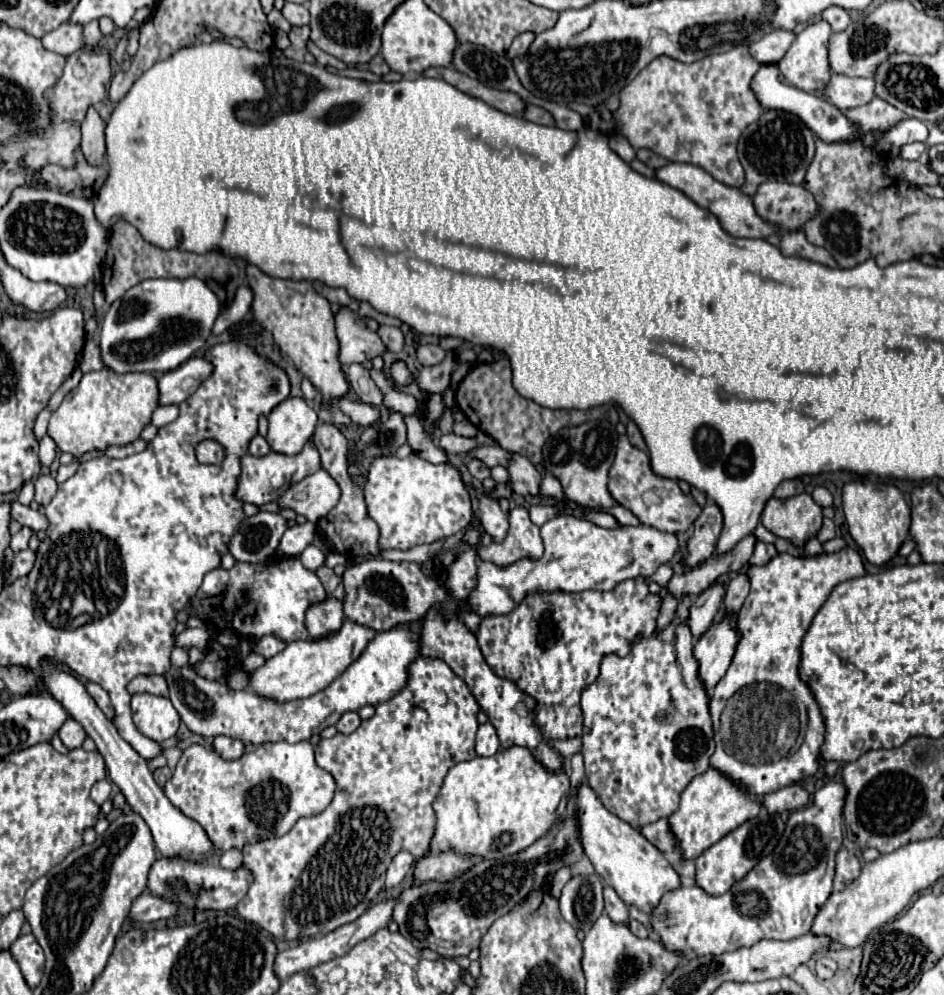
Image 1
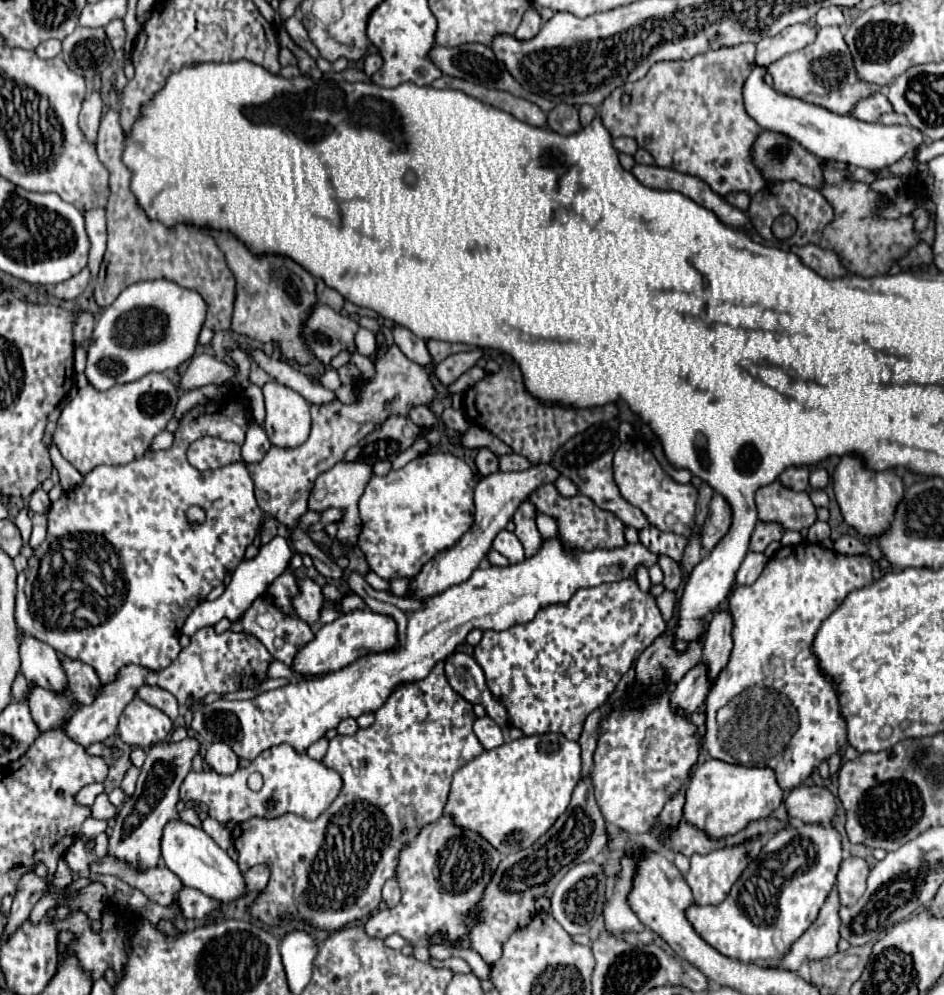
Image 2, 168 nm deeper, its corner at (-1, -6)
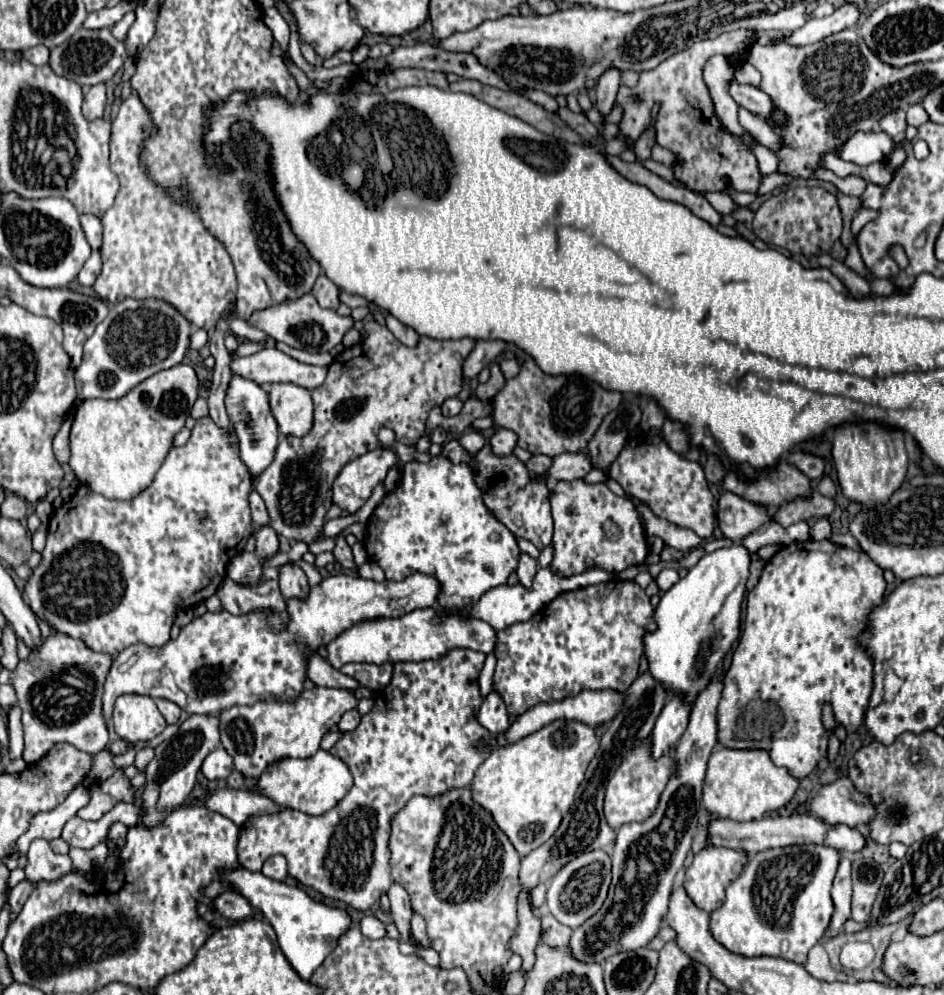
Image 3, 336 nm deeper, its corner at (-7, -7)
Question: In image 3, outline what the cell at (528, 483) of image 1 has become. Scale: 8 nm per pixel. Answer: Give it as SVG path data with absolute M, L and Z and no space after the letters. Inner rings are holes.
M583 480L557 482L551 496L551 512L555 520L555 558L551 568L557 574L571 576L593 566L609 572L621 572L637 566L647 556L647 536L635 506L627 498L615 496L605 482L585 484Z

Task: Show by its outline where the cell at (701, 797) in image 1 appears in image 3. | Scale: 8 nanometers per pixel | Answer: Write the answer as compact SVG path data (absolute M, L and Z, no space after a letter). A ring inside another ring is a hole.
M717 748L709 758L701 802L705 810L717 818L749 822L785 806L793 798L797 786L799 782L785 768L775 766L769 754L763 750L751 752Z

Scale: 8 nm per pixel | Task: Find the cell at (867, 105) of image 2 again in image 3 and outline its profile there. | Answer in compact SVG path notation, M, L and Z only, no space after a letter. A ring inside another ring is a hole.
M901 108L895 110L895 112L889 112L887 116L883 116L883 120L879 120L879 128L881 128L883 132L887 132L889 136L899 138L899 136L905 132L905 128L907 128L905 112L903 112Z

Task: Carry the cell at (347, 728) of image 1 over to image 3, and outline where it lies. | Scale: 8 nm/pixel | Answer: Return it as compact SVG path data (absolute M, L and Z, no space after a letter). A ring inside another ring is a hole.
M349 710L343 714L341 722L339 722L339 730L341 732L353 732L361 722L361 714L357 710Z

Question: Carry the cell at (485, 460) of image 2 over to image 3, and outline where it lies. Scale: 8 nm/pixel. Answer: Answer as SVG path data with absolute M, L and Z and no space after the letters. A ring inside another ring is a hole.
M501 428L491 436L489 444L491 444L491 450L495 452L495 456L509 456L517 444L517 436L511 430Z

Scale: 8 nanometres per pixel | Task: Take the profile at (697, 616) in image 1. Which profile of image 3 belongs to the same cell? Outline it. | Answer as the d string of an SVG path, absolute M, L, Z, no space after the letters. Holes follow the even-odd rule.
M649 672L641 674L631 684L631 688L627 688L625 698L623 698L623 708L621 708L619 716L615 716L615 720L611 720L611 724L607 724L605 734L601 736L599 752L595 754L595 758L591 760L591 764L585 772L585 780L581 782L581 786L575 794L575 802L573 802L571 810L567 812L567 816L563 818L561 826L551 836L551 840L547 840L543 846L535 848L531 854L521 858L521 870L519 870L521 892L519 892L519 904L517 904L517 928L515 928L515 936L511 938L509 946L537 946L539 944L541 920L533 914L533 908L529 902L529 894L537 884L553 880L555 872L559 872L559 868L563 868L563 864L567 864L575 856L579 856L583 852L599 850L599 848L615 842L615 830L607 824L607 820L603 820L603 796L605 796L607 776L611 776L611 772L619 766L623 754L637 740L645 740L651 734L655 720L665 706L667 694L669 694L667 688L663 688L663 684L659 684L659 680L655 680Z

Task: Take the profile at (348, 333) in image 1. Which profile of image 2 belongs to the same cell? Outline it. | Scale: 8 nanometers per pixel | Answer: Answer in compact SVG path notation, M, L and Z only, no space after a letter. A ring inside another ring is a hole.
M317 303L301 325L301 337L309 353L323 365L329 365L331 357L343 349L355 353L353 337L357 329L359 325L353 319Z

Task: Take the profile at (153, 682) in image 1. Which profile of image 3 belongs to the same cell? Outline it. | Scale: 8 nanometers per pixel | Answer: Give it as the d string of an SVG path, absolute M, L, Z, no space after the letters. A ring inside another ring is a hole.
M155 698L155 704L159 708L159 712L165 716L167 724L177 724L179 722L179 716L181 716L181 708L171 702L171 700L165 700L165 698Z

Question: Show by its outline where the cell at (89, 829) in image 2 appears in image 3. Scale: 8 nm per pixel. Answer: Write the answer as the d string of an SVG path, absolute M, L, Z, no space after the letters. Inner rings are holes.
M123 772L113 774L105 782L97 782L91 786L91 802L77 812L83 820L101 820L115 804L119 802L133 802L135 792L129 786L129 780L123 776Z

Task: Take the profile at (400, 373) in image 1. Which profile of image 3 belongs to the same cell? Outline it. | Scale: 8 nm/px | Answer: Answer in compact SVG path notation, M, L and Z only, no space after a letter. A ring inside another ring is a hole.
M367 322L367 338L363 336L361 344L355 348L349 348L341 352L329 366L327 380L323 386L313 390L313 402L315 402L315 422L307 436L303 438L281 438L277 444L277 452L269 468L255 480L255 490L265 500L265 506L271 516L271 526L279 536L311 542L317 540L323 528L323 516L331 506L331 484L339 470L355 460L361 454L367 454L379 446L377 432L379 428L387 426L397 434L397 440L409 446L415 446L419 436L425 432L425 420L429 410L435 406L441 406L443 400L453 398L461 392L461 364L475 346L475 340L463 338L463 340L433 340L427 336L421 336L419 344L415 348L403 346L385 326L373 322Z

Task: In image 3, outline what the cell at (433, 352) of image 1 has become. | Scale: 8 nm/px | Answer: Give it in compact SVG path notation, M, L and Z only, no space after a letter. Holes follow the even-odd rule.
M387 316L387 328L393 332L393 336L395 336L401 344L405 344L405 346L409 346L409 348L415 348L415 344L419 344L419 334L417 334L413 328L401 324L397 318Z

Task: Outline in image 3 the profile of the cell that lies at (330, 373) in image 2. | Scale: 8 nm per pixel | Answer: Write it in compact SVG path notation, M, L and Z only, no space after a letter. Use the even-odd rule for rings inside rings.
M263 348L253 356L231 360L231 374L255 380L259 386L291 382L307 390L315 390L325 382L327 366L301 364L277 348Z

